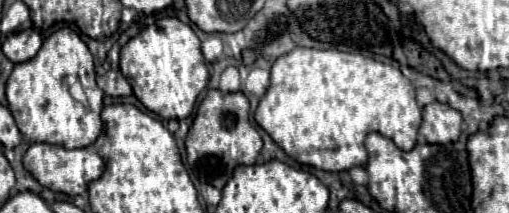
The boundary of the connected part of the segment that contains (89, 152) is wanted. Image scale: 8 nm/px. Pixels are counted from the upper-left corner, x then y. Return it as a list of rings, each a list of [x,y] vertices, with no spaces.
[[[35,143],[27,149],[25,157],[23,157],[23,167],[43,185],[49,187],[55,193],[65,193],[65,195],[81,195],[87,191],[89,183],[99,179],[103,169],[105,169],[105,161],[95,153],[93,147],[85,147],[81,149],[65,149],[61,145],[47,145],[47,143]]]

